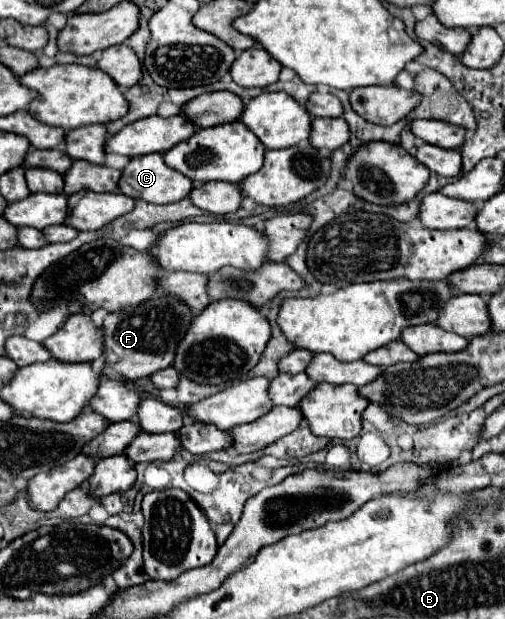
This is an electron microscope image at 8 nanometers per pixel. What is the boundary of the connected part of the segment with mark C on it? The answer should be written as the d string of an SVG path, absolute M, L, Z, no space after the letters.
M151 153L133 157L123 169L119 191L149 203L175 203L191 195L193 181L163 163L163 155Z

